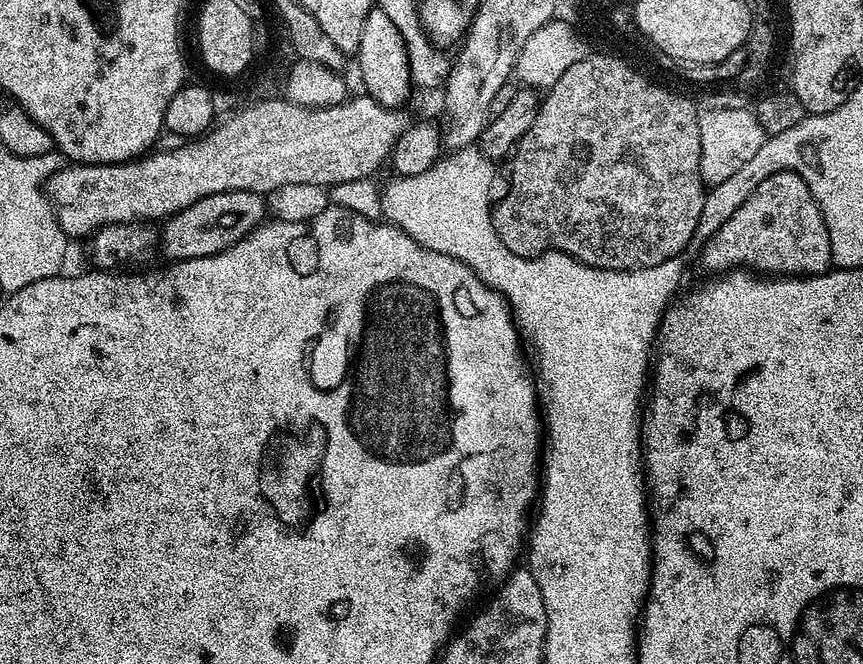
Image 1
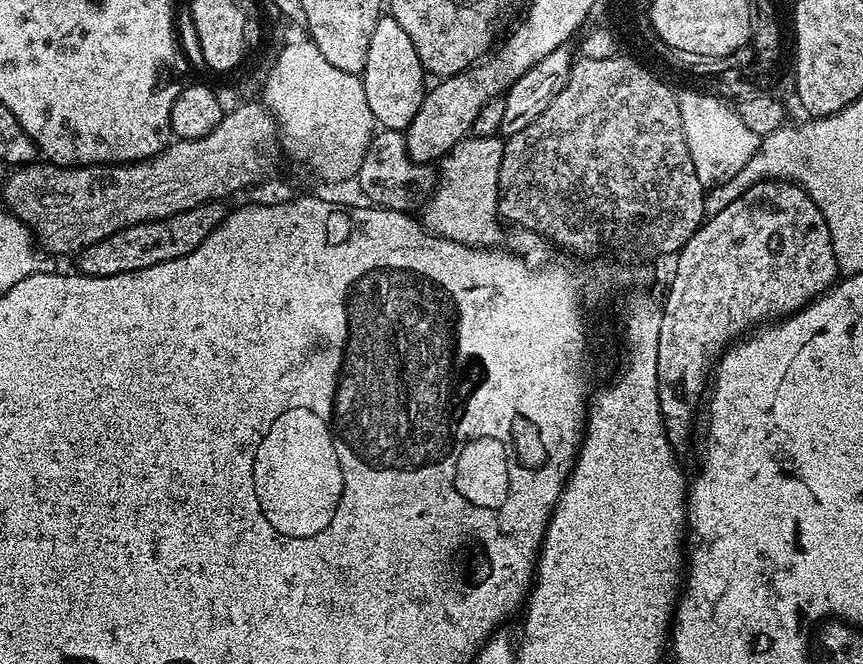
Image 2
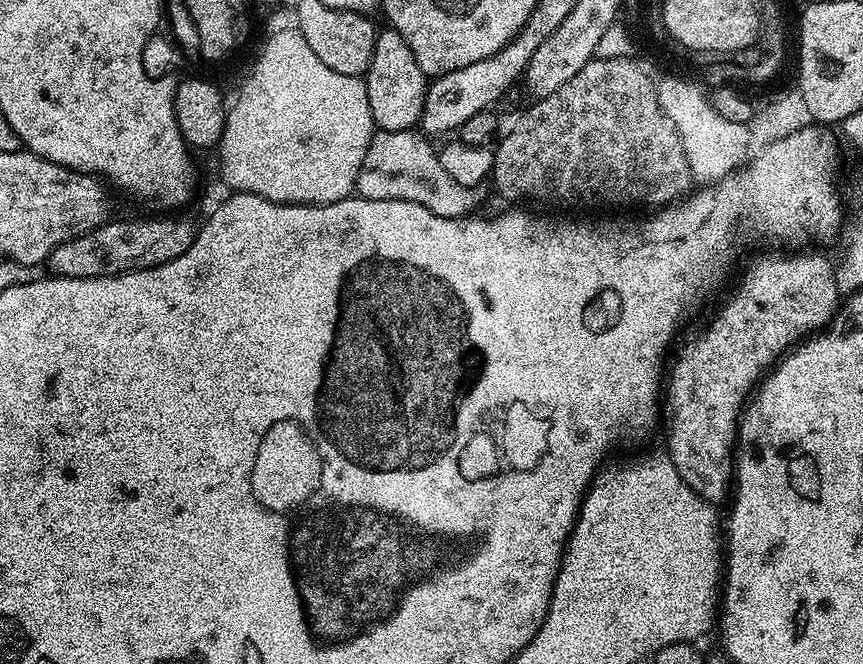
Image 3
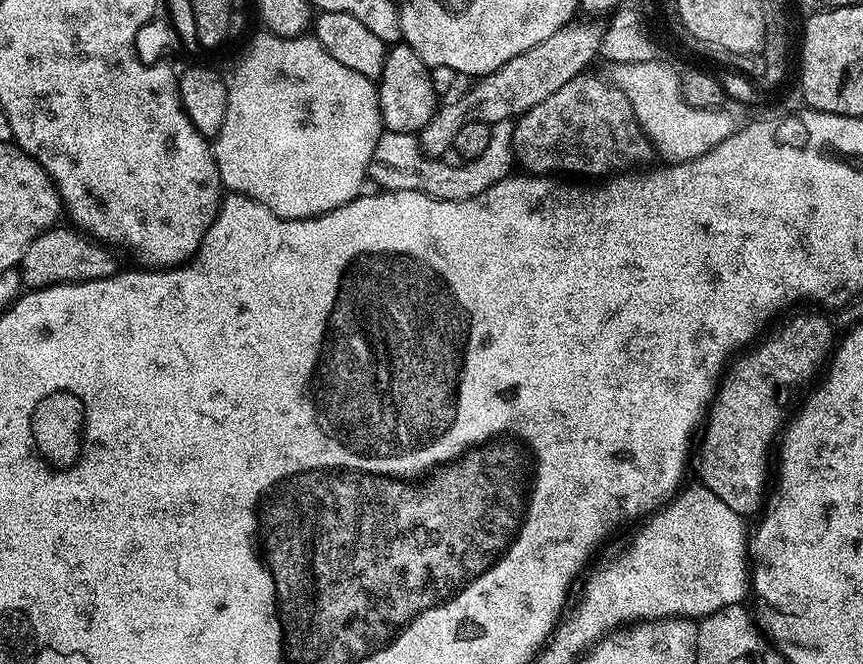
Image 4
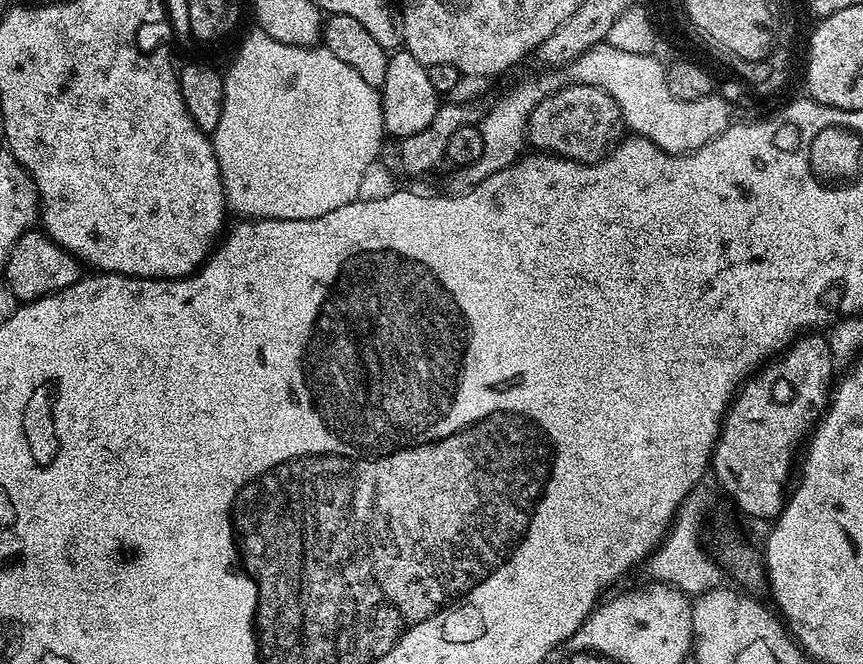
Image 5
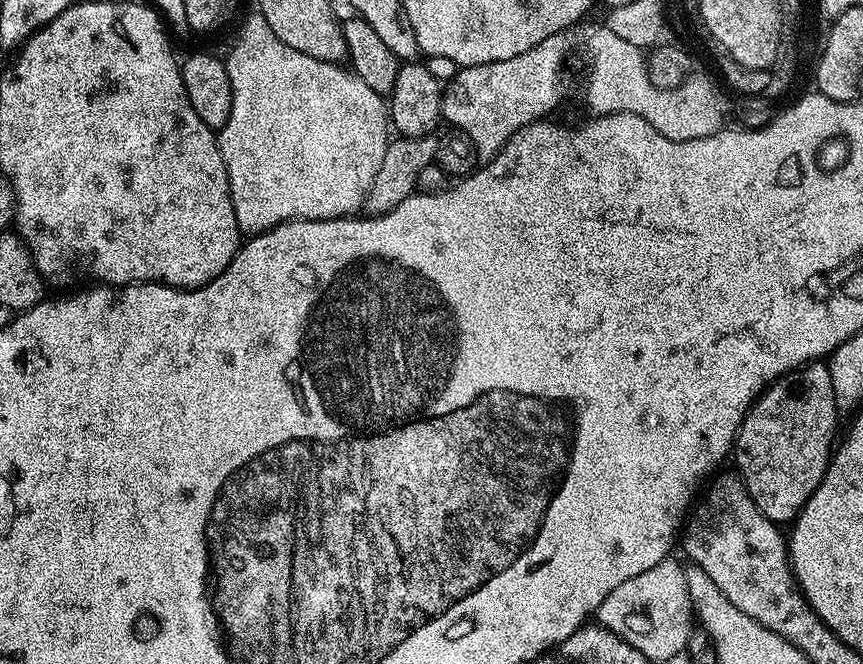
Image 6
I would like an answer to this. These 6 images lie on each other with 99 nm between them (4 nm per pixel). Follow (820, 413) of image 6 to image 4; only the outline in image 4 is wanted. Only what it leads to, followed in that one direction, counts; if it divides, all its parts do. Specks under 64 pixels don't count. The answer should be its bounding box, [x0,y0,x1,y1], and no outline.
[696,312,833,518]

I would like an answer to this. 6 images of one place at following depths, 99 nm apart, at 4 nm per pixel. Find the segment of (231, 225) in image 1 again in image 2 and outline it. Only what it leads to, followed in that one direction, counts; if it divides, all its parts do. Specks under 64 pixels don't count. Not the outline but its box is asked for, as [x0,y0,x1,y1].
[74,202,226,276]

